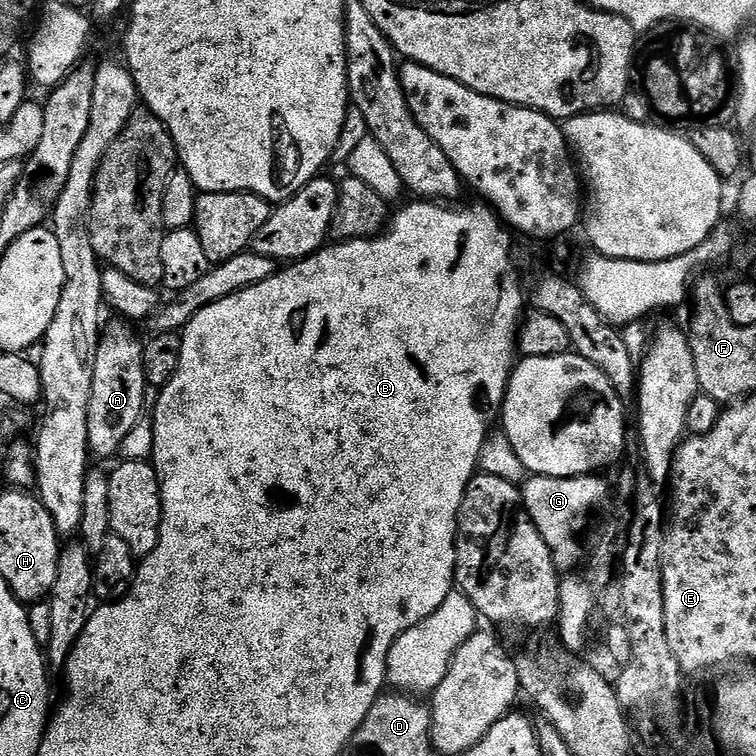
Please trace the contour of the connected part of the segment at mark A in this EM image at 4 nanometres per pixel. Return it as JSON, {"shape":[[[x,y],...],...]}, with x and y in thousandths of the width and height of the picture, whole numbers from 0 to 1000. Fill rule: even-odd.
{"shape":[[[153,421],[148,430],[136,435],[130,468],[124,479],[124,511],[119,519],[119,548],[116,549],[116,597],[123,604],[153,603],[167,574],[177,569],[192,554],[190,545],[190,455],[184,450],[163,422]]]}

